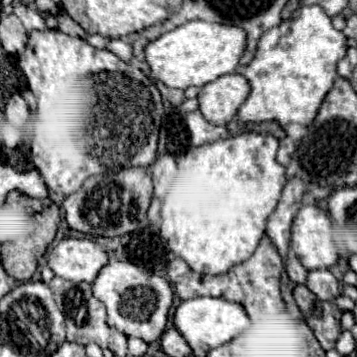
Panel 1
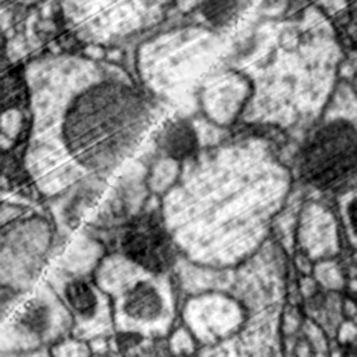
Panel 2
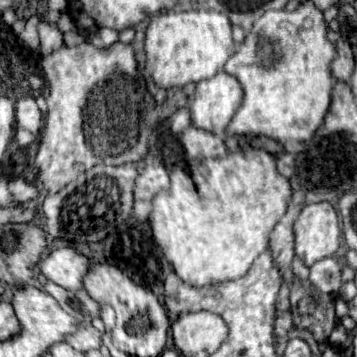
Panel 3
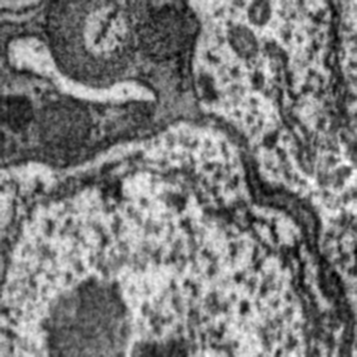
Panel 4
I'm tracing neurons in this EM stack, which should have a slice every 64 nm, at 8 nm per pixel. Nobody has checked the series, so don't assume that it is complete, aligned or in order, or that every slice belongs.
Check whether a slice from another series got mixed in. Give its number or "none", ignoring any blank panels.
4

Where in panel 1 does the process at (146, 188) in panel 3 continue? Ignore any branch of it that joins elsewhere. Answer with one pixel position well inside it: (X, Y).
(164, 171)

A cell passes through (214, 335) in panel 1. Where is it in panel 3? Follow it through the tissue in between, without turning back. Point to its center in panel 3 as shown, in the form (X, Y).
(198, 336)

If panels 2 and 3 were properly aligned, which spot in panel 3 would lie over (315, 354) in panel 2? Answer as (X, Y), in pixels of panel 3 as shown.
(306, 356)

